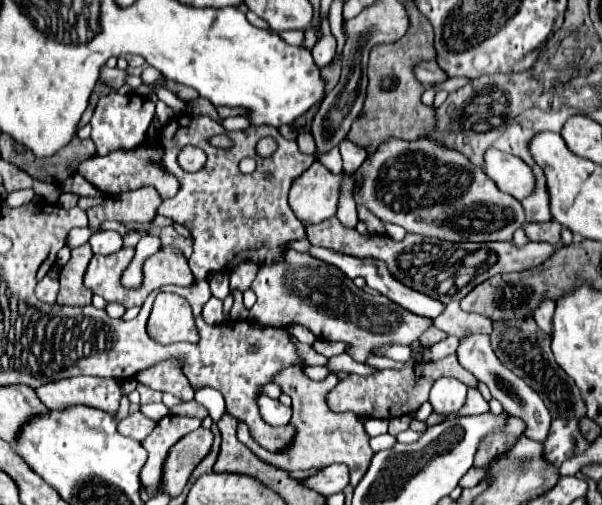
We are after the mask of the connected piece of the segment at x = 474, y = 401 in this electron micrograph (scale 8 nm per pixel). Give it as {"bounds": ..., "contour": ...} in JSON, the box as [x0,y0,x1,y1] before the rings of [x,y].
{"bounds":[461,390,489,416],"contour":[[[469,390],[469,396],[467,396],[467,402],[461,410],[461,416],[463,414],[483,414],[483,412],[489,412],[487,400],[481,396],[479,390]]]}

